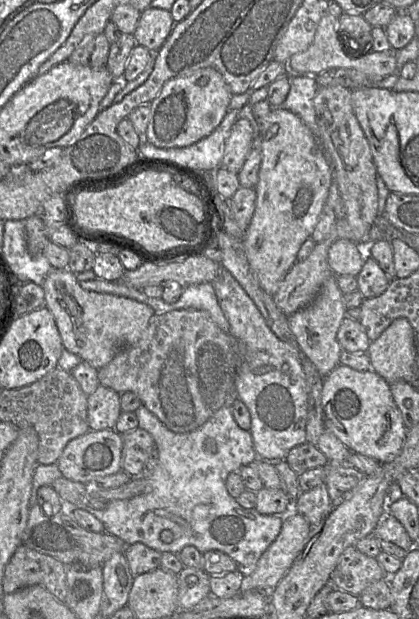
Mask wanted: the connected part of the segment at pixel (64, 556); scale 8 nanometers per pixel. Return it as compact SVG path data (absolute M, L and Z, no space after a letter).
M39 504L30 507L29 518L22 535L22 545L40 553L50 555L65 565L80 563L86 568L102 567L116 552L124 552L126 544L118 537L103 533L95 533L81 527L72 517L70 508L47 516Z

